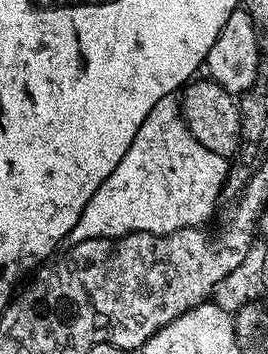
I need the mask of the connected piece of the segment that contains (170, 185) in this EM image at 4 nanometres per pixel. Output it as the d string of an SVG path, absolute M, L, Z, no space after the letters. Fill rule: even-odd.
M176 96L164 97L151 107L151 115L143 119L127 155L119 159L119 167L107 175L105 182L91 195L79 223L69 233L69 245L77 245L96 237L126 237L128 233L177 233L181 229L204 226L205 220L223 197L225 181L229 178L230 162L215 151L207 151L203 143L191 135L184 117L181 116L181 102Z

